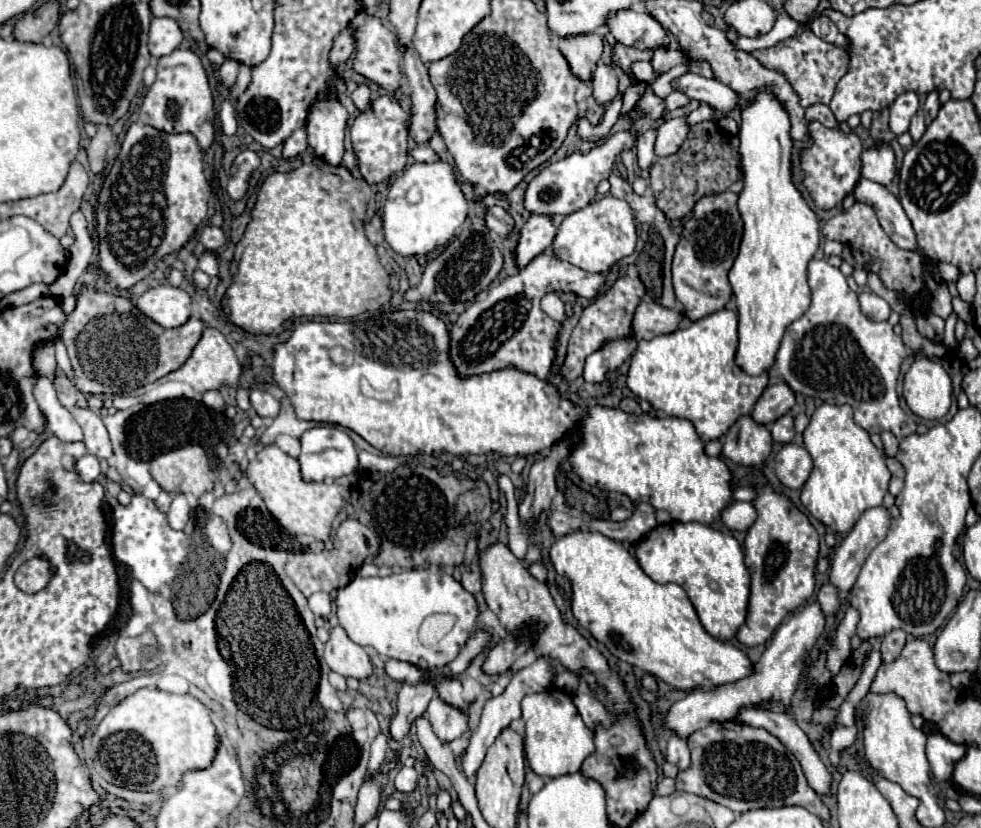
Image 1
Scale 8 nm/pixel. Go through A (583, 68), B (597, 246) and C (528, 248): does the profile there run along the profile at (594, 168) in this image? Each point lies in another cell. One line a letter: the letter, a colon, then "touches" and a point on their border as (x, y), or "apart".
A: apart
B: touches (582, 207)
C: touches (541, 214)

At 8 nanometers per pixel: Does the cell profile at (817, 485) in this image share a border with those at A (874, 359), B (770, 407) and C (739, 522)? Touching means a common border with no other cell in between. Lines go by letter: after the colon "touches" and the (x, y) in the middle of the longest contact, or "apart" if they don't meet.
A: touches (853, 414)
B: apart
C: apart

